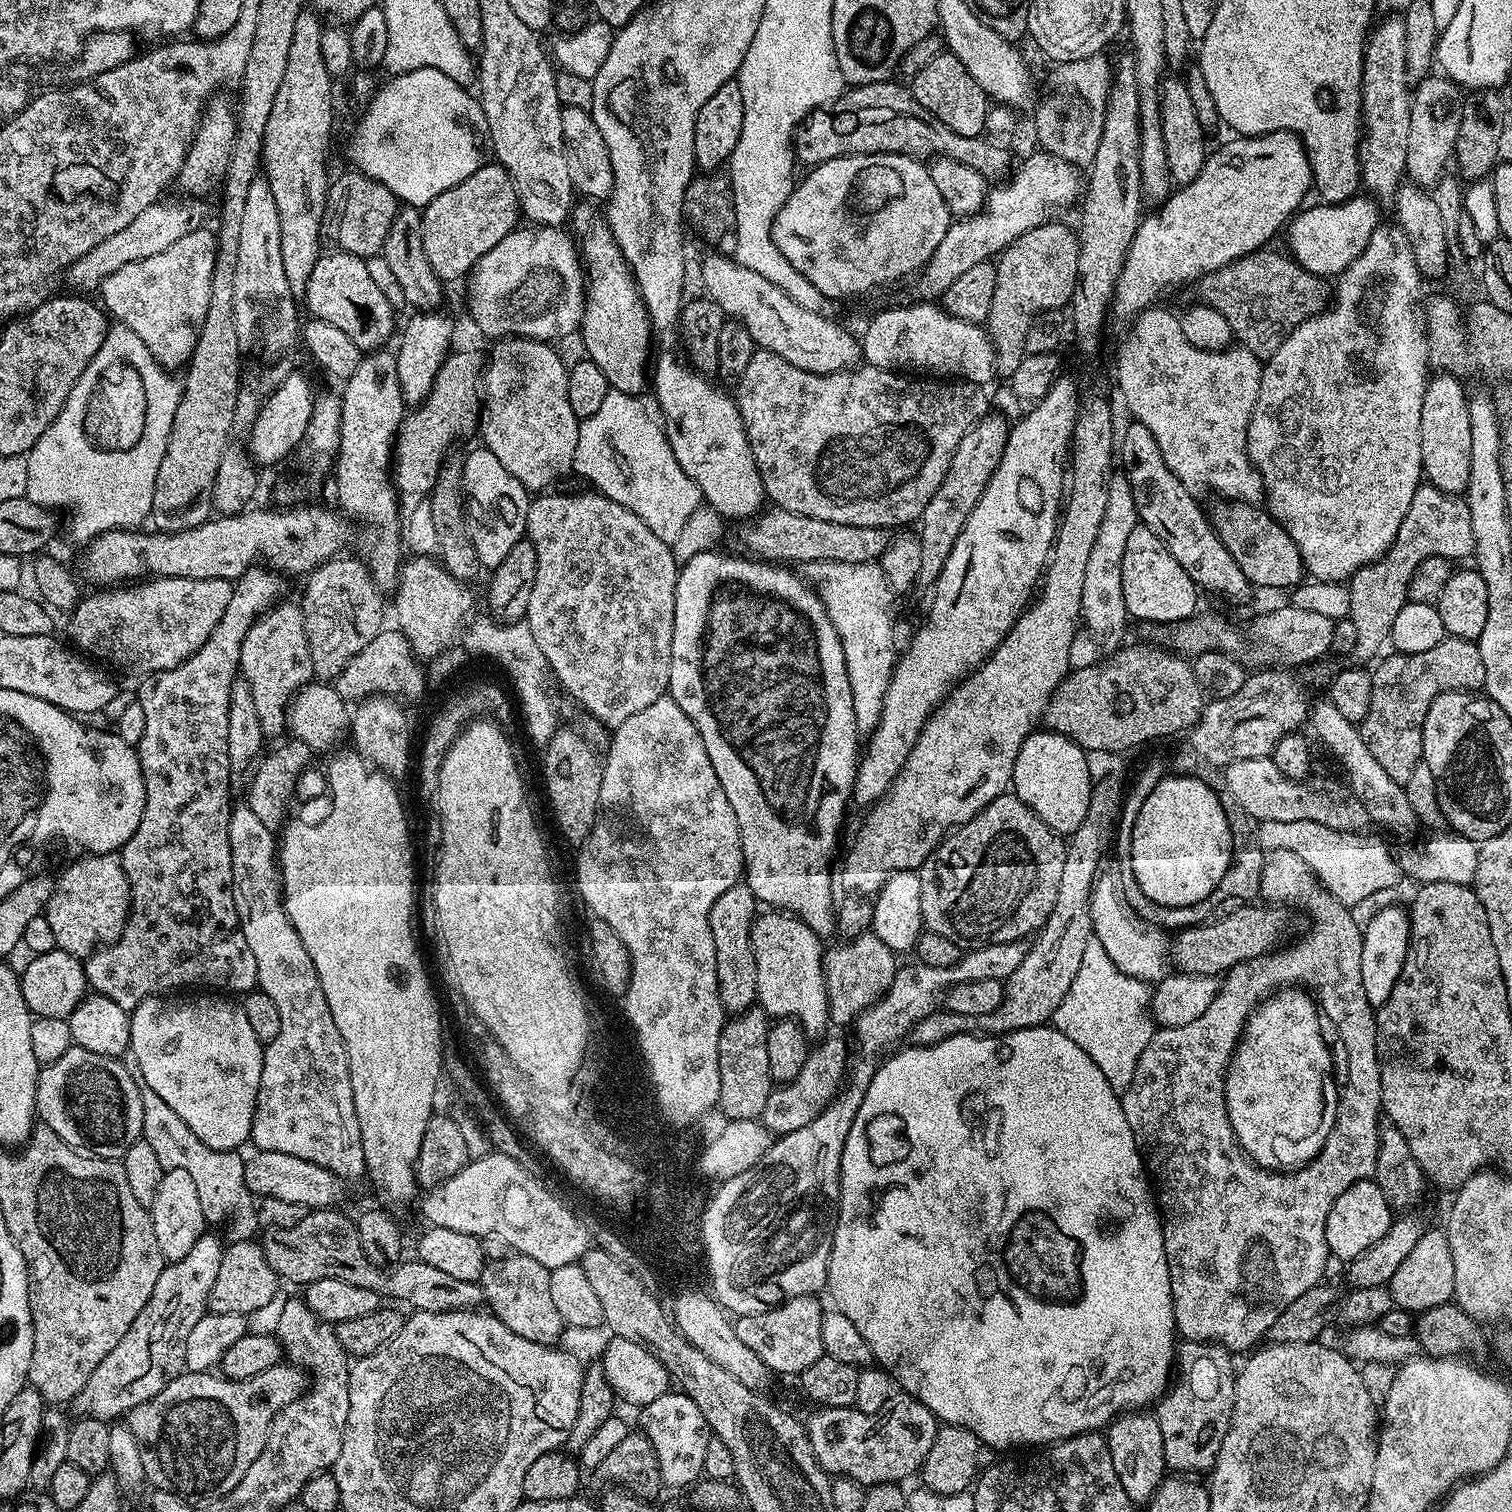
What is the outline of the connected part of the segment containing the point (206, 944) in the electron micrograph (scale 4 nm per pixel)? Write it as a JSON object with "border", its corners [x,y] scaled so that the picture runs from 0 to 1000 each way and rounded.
{"border":[[[167,374],[159,380],[159,383],[153,387],[153,395],[149,400],[149,406],[147,406],[147,411],[142,414],[142,419],[136,424],[128,434],[123,435],[115,443],[107,443],[95,448],[93,452],[93,460],[91,464],[97,472],[97,485],[94,485],[94,491],[91,493],[91,499],[94,512],[95,513],[95,535],[94,536],[94,544],[91,544],[91,549],[79,562],[78,568],[82,573],[82,577],[86,585],[86,599],[85,600],[85,609],[81,615],[81,618],[73,624],[69,624],[63,628],[60,632],[56,635],[56,644],[58,647],[59,654],[63,658],[73,660],[77,665],[81,665],[85,671],[94,663],[98,659],[104,659],[110,657],[110,653],[124,653],[128,651],[130,655],[142,655],[146,657],[163,657],[170,653],[171,636],[168,636],[168,630],[165,626],[163,626],[163,620],[159,614],[157,602],[155,599],[155,575],[152,567],[152,538],[155,534],[153,529],[153,518],[155,514],[152,509],[152,499],[151,498],[151,486],[152,485],[152,454],[157,448],[159,444],[159,433],[160,433],[160,422],[163,422],[163,417],[168,414],[168,411],[177,405],[181,399],[186,396],[188,392],[188,384],[183,379],[175,374]]]}

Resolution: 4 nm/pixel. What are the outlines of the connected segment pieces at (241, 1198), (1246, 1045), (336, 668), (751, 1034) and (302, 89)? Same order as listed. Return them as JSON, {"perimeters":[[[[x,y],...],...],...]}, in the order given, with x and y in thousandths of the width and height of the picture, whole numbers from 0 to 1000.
{"perimeters":[[[[87,694],[81,696],[79,702],[92,720],[95,730],[95,753],[97,753],[101,759],[102,763],[104,764],[107,772],[109,774],[122,774],[123,776],[126,777],[126,779],[128,780],[136,809],[144,810],[152,803],[153,810],[151,812],[151,819],[153,821],[167,819],[170,817],[169,815],[171,815],[172,812],[168,792],[162,784],[162,765],[156,761],[144,761],[134,756],[133,753],[123,744],[123,742],[120,742],[118,737],[116,737],[112,731],[110,731],[107,726],[97,718],[91,700],[89,700],[89,696]]],[[[850,652],[846,655],[842,655],[841,658],[834,661],[831,665],[831,668],[825,671],[825,675],[823,677],[823,683],[820,685],[820,689],[817,692],[817,696],[815,698],[815,702],[812,704],[812,710],[810,712],[810,723],[811,724],[811,734],[812,735],[812,739],[813,739],[813,745],[816,747],[817,754],[820,757],[820,761],[823,763],[825,767],[828,767],[833,772],[838,772],[839,775],[856,775],[858,772],[862,772],[862,771],[866,770],[867,767],[874,761],[874,758],[877,755],[877,753],[880,750],[880,747],[882,745],[884,741],[884,729],[885,727],[885,717],[881,715],[881,696],[878,694],[878,690],[876,688],[876,685],[873,683],[873,675],[874,677],[874,672],[872,669],[872,665],[867,658],[862,653],[860,652]]],[[[220,369],[212,373],[203,379],[200,384],[200,401],[205,438],[207,445],[214,451],[222,450],[222,447],[228,444],[231,435],[237,433],[237,430],[245,427],[245,425],[247,425],[247,422],[255,415],[255,395],[246,384],[243,375],[237,369],[225,370],[228,369]]],[[[498,665],[491,670],[485,671],[481,675],[475,689],[475,705],[476,706],[476,727],[476,735],[479,735],[481,741],[502,741],[504,731],[507,731],[507,726],[509,726],[512,715],[509,710],[509,702],[507,695],[507,687],[509,673],[505,667]]],[[[202,7],[197,9],[197,15],[194,15],[194,25],[192,27],[192,38],[189,40],[189,49],[187,49],[187,57],[184,57],[184,62],[181,64],[181,70],[179,72],[179,81],[176,81],[176,89],[175,89],[175,104],[173,106],[173,116],[177,120],[179,128],[181,128],[181,136],[184,136],[184,149],[187,157],[187,176],[189,178],[189,187],[192,187],[192,192],[194,196],[200,196],[202,192],[202,187],[205,187],[205,181],[208,176],[212,173],[213,169],[213,144],[217,133],[217,95],[220,93],[220,51],[216,46],[216,41],[213,41],[213,22],[214,19],[212,16],[212,11],[208,7]]]]}

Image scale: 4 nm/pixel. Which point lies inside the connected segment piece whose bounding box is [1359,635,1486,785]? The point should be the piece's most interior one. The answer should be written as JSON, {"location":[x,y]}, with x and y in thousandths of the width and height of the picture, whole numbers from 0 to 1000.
{"location":[929,452]}

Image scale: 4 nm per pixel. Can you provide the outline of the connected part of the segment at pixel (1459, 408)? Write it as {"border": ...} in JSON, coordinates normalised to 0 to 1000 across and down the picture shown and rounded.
{"border":[[[953,245],[945,251],[940,263],[940,315],[944,319],[958,327],[970,326],[972,319],[972,260],[966,254],[966,249]]]}

